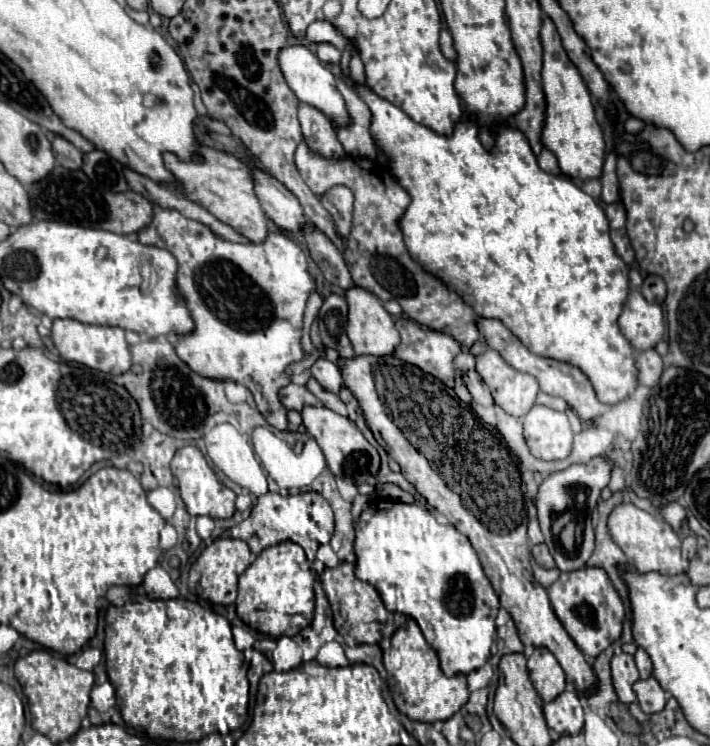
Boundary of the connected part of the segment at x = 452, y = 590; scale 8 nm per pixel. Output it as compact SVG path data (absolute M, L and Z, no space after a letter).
M376 500L360 516L356 524L356 576L370 582L382 596L386 610L412 616L426 642L436 650L440 668L446 676L470 674L486 664L496 636L498 596L482 572L478 556L464 534L452 524L438 524L434 510L422 510L420 503L404 504L396 500Z

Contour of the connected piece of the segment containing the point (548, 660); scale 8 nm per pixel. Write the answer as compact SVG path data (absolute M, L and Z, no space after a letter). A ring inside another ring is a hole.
M534 648L528 656L528 672L536 692L544 702L554 700L566 688L566 676L556 656L546 648Z

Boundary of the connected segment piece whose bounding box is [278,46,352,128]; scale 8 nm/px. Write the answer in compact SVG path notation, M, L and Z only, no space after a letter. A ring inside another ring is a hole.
M284 46L280 50L278 60L280 60L280 68L284 72L288 86L292 88L292 92L298 96L300 102L306 102L306 104L322 110L322 114L326 114L326 118L330 118L330 122L340 128L350 126L352 120L350 120L342 94L336 90L336 78L326 66L320 64L320 60L316 58L314 52L310 52L306 46Z

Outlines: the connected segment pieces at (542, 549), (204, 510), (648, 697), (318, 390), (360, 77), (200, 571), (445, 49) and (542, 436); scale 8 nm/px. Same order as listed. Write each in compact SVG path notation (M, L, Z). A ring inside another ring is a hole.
M544 544L532 546L532 556L534 556L536 564L540 564L542 568L554 568L554 566L556 566L556 564L554 564L554 558L550 556L550 552L548 552L548 548L546 548Z
M184 446L180 448L174 458L172 458L172 464L170 464L174 476L178 478L178 490L180 490L180 496L186 504L186 510L192 514L192 516L210 516L210 518L230 518L236 508L234 508L234 500L236 500L236 494L232 490L228 490L224 484L218 482L216 474L212 472L212 468L208 468L208 462L206 458L202 456L202 452L196 448L196 446Z
M652 676L648 680L638 680L634 684L634 692L644 714L656 714L666 706L666 694Z
M314 378L308 380L308 390L310 390L326 408L330 408L330 410L334 410L334 412L338 412L338 414L342 414L342 416L348 416L346 404L340 400L340 396L338 396L338 394L330 394L328 390L324 390Z
M354 54L354 56L352 56L352 60L350 60L350 78L352 78L356 84L360 84L360 86L364 86L364 84L366 84L364 66L362 66L362 60L360 60L360 56L358 56L358 54Z
M232 538L214 540L190 568L190 578L188 578L190 592L214 604L224 604L224 606L232 604L236 600L238 576L250 566L250 554L252 554L250 548L242 540L232 540Z
M444 28L440 32L440 50L442 54L448 58L448 60L454 60L456 58L456 52L454 52L454 46L452 46L452 36L448 32L448 28Z
M532 406L524 416L524 438L530 452L540 460L564 460L572 452L572 428L564 412Z

